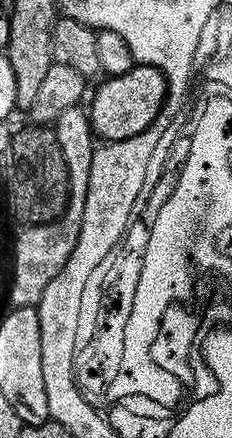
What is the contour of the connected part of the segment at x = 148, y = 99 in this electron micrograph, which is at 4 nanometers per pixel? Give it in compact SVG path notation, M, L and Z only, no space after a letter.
M135 64L123 76L106 77L105 83L93 94L93 103L87 106L93 133L102 143L122 142L139 136L159 116L161 106L167 101L165 74L154 66Z

